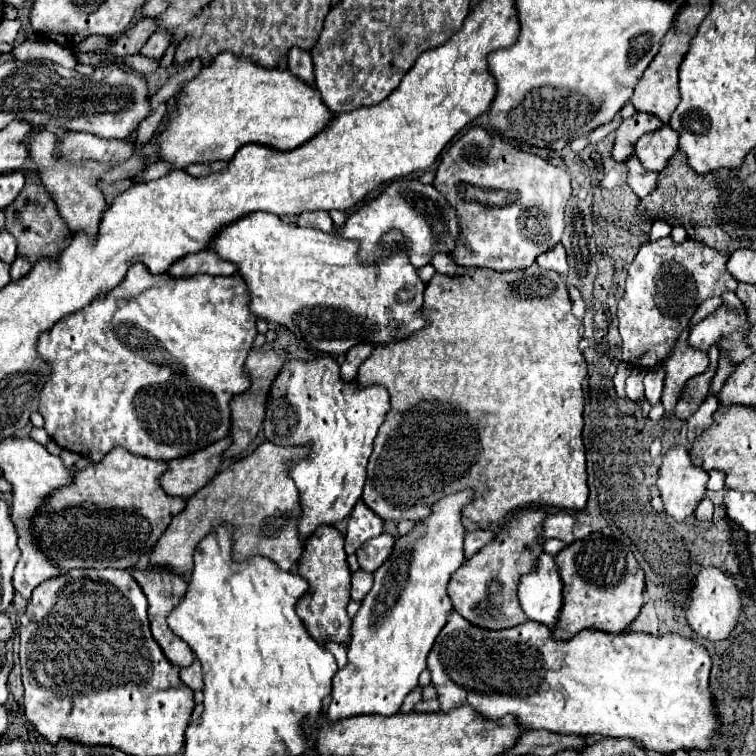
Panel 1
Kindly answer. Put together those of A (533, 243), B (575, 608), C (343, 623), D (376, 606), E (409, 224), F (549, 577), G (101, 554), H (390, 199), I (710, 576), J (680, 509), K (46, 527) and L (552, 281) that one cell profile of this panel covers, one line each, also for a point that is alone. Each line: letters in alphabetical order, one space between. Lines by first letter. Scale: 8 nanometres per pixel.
A
B
C
D
E H
F
G K
I
J
L

